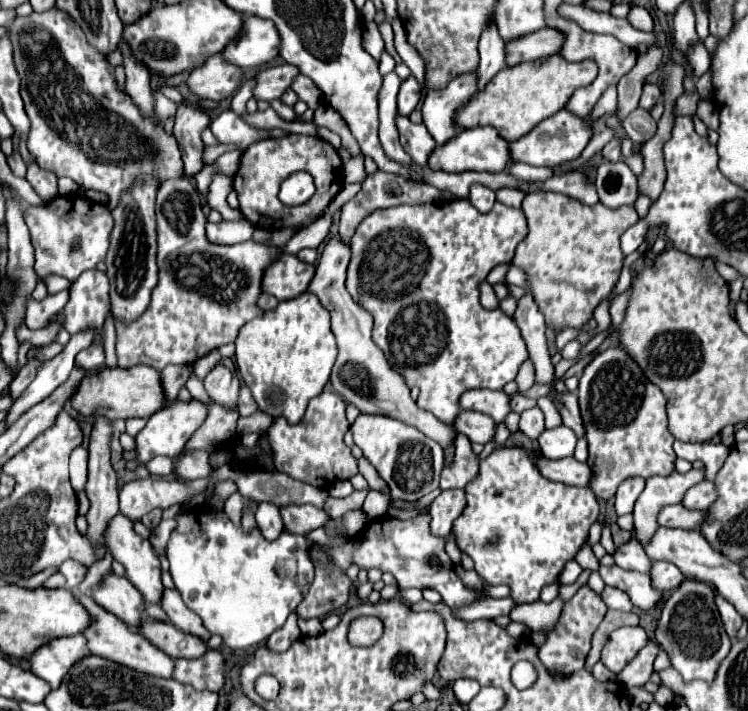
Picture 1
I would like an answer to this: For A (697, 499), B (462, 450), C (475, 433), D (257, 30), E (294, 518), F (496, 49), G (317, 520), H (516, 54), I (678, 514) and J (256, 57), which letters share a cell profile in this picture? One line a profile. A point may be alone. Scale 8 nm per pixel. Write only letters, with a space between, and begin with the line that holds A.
A
B
C
D J
E G
F
H
I

